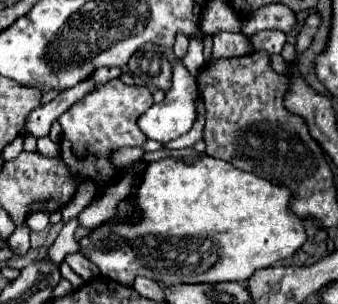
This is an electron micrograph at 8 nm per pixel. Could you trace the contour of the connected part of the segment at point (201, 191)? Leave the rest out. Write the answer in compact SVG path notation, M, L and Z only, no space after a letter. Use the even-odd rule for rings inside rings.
M202 156L190 162L180 158L150 162L134 194L134 204L140 212L136 222L104 222L80 242L80 252L92 260L100 272L124 286L132 286L136 276L146 276L166 286L246 282L256 270L294 256L308 240L302 220L290 208L292 192L288 188L270 184L252 172L238 170L212 156Z

